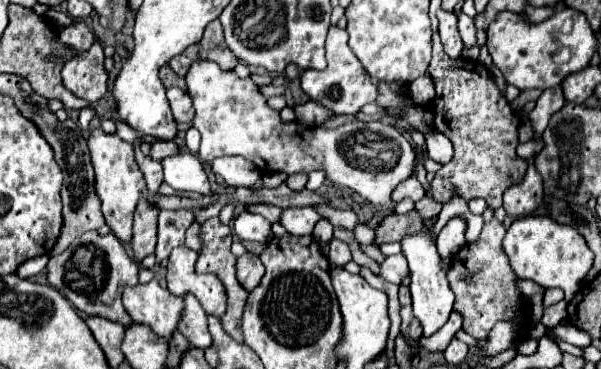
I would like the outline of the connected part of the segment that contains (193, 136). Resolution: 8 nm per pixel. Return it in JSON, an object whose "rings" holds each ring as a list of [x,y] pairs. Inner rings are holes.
{"rings":[[[188,128],[186,130],[186,146],[190,148],[192,154],[198,154],[198,146],[200,146],[200,132],[196,128]]]}

